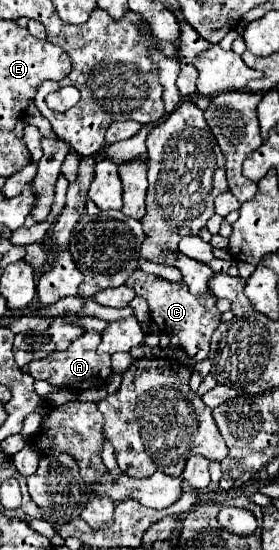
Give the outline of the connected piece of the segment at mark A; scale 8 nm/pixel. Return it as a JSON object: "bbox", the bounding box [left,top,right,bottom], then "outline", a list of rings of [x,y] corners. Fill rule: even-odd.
{"bbox":[28,331,112,391],"outline":[[[84,331],[84,335],[74,339],[66,351],[52,353],[44,359],[32,361],[28,365],[28,373],[34,379],[42,379],[42,381],[48,381],[52,385],[74,389],[74,391],[84,391],[90,387],[102,387],[102,385],[106,385],[106,381],[112,373],[112,367],[110,367],[110,355],[98,355],[96,353],[98,345],[100,345],[100,333]]]}

